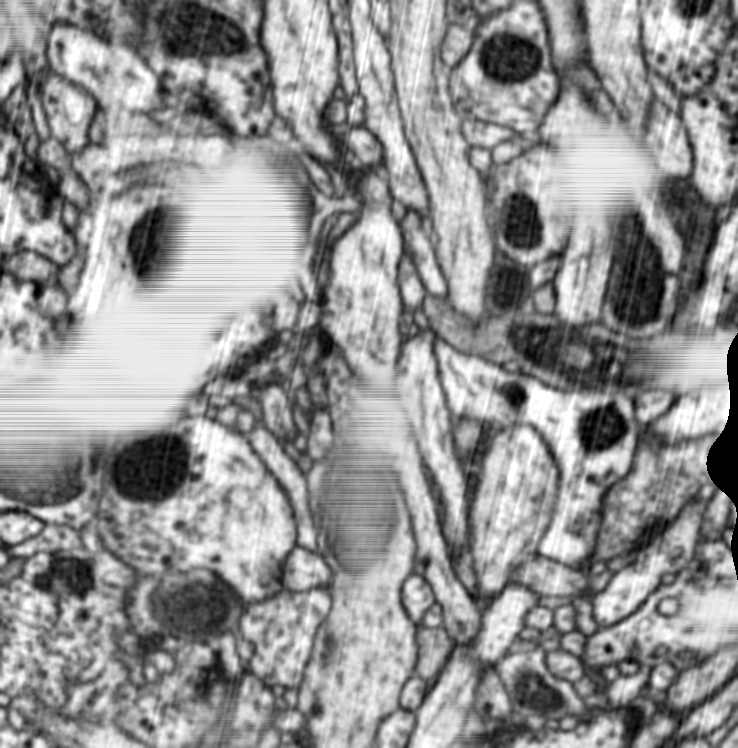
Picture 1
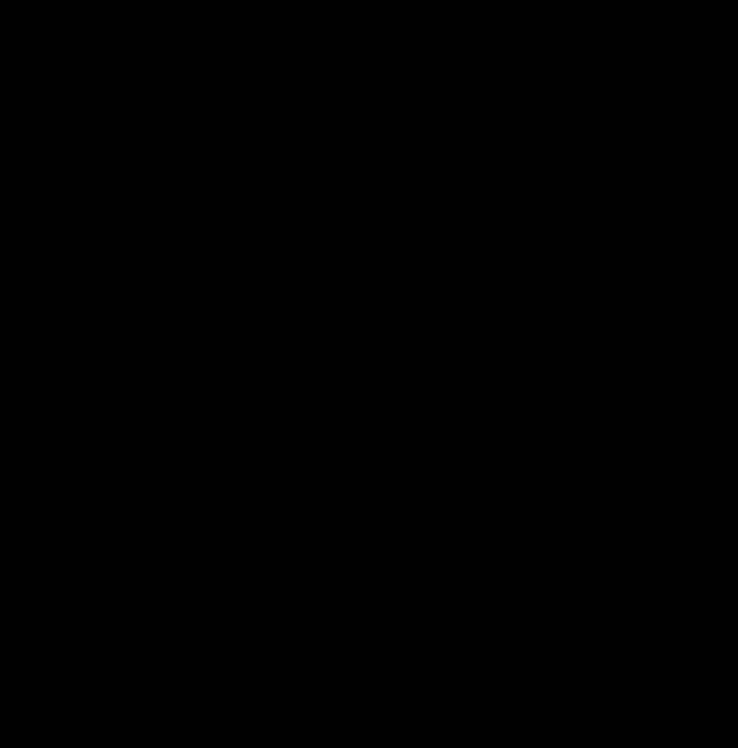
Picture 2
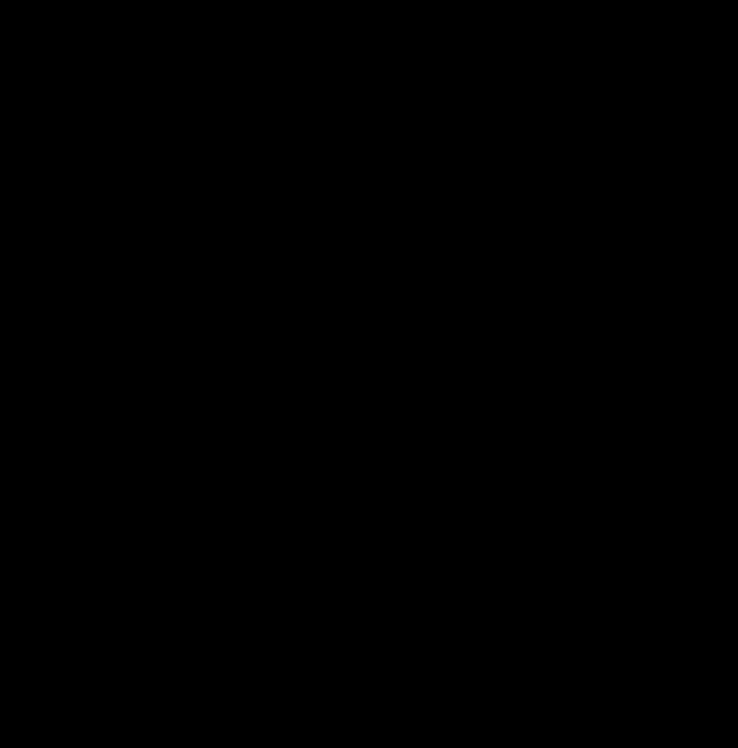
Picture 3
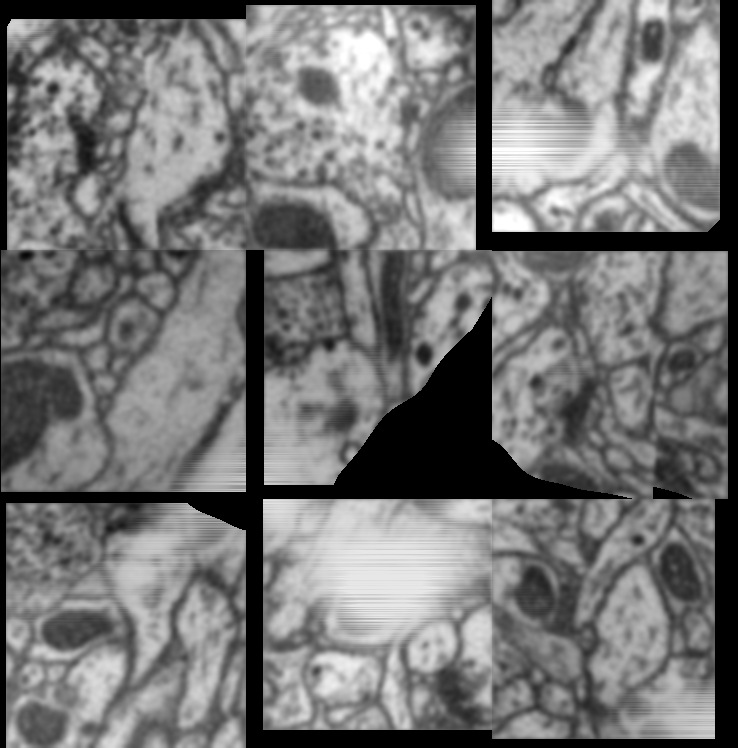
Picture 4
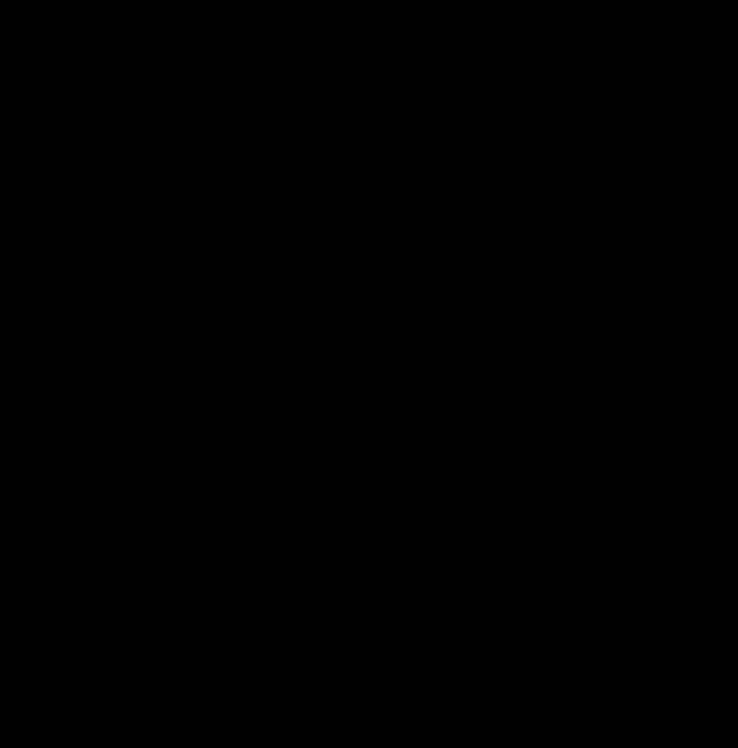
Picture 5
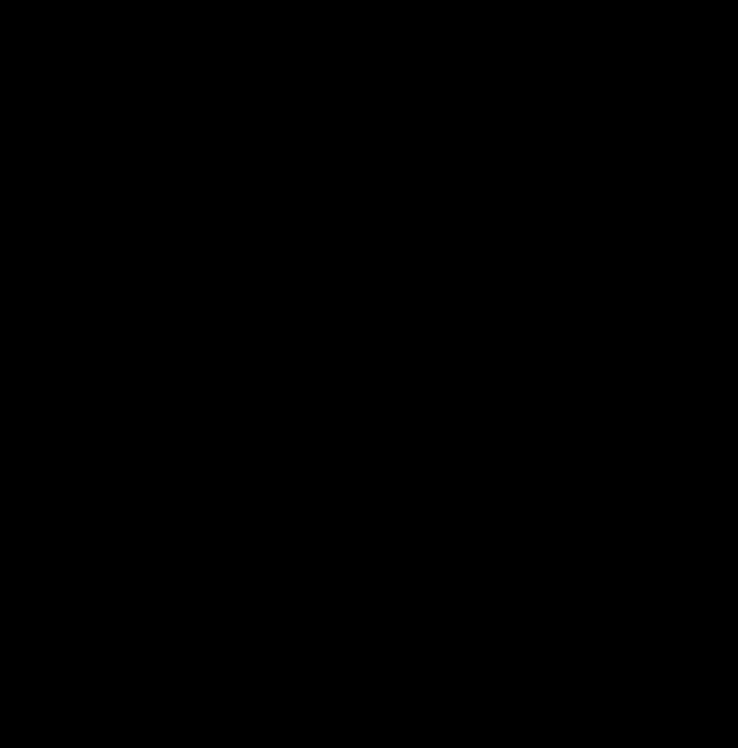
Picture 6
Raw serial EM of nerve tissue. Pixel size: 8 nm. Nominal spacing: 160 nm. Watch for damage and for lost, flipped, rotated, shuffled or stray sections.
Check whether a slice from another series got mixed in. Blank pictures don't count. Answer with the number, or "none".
none

